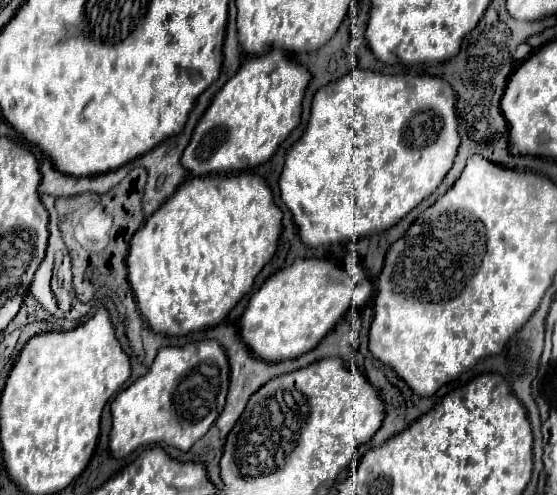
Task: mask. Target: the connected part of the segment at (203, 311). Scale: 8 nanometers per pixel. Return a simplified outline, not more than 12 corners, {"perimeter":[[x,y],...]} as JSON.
{"perimeter":[[262,176],[186,180],[134,234],[154,332],[220,324],[272,260]]}

